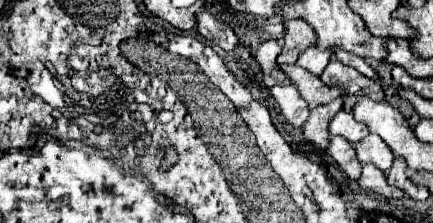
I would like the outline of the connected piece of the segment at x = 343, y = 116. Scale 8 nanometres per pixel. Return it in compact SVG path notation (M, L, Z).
M339 110L337 114L335 114L335 118L331 120L331 124L329 124L329 132L331 132L331 136L335 136L335 134L339 134L339 136L345 136L349 142L359 142L359 140L363 140L367 134L369 134L369 130L367 130L367 126L363 126L363 124L359 124L355 118L353 118L353 114L351 112L345 112L345 110Z

